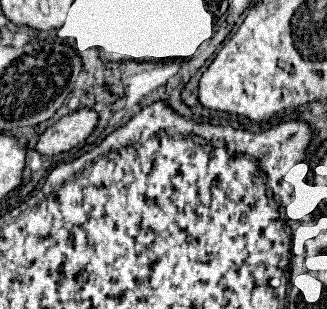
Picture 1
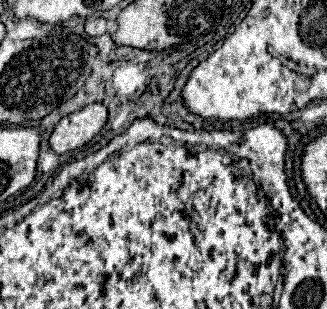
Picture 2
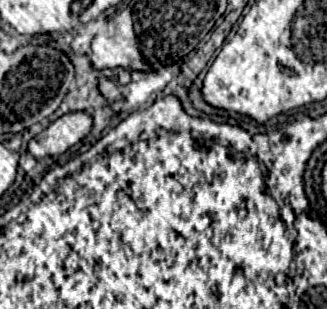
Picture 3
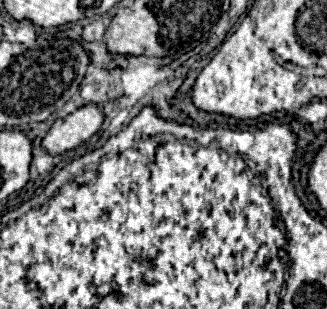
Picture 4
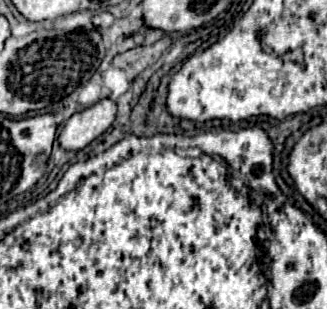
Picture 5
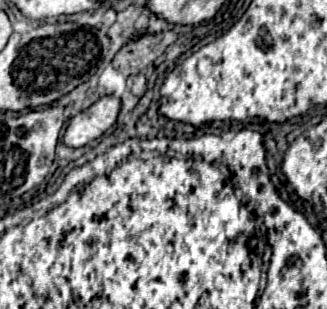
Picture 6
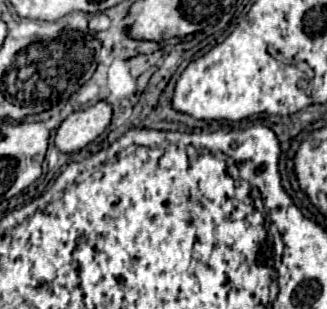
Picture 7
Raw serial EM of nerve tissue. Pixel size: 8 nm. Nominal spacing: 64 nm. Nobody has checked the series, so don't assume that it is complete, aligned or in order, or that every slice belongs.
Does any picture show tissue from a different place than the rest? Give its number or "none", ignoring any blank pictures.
none

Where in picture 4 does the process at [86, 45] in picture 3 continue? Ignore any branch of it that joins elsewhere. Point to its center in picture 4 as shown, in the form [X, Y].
[97, 31]

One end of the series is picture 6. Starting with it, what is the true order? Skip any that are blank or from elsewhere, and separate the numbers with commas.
6, 5, 7, 2, 4, 1, 3

